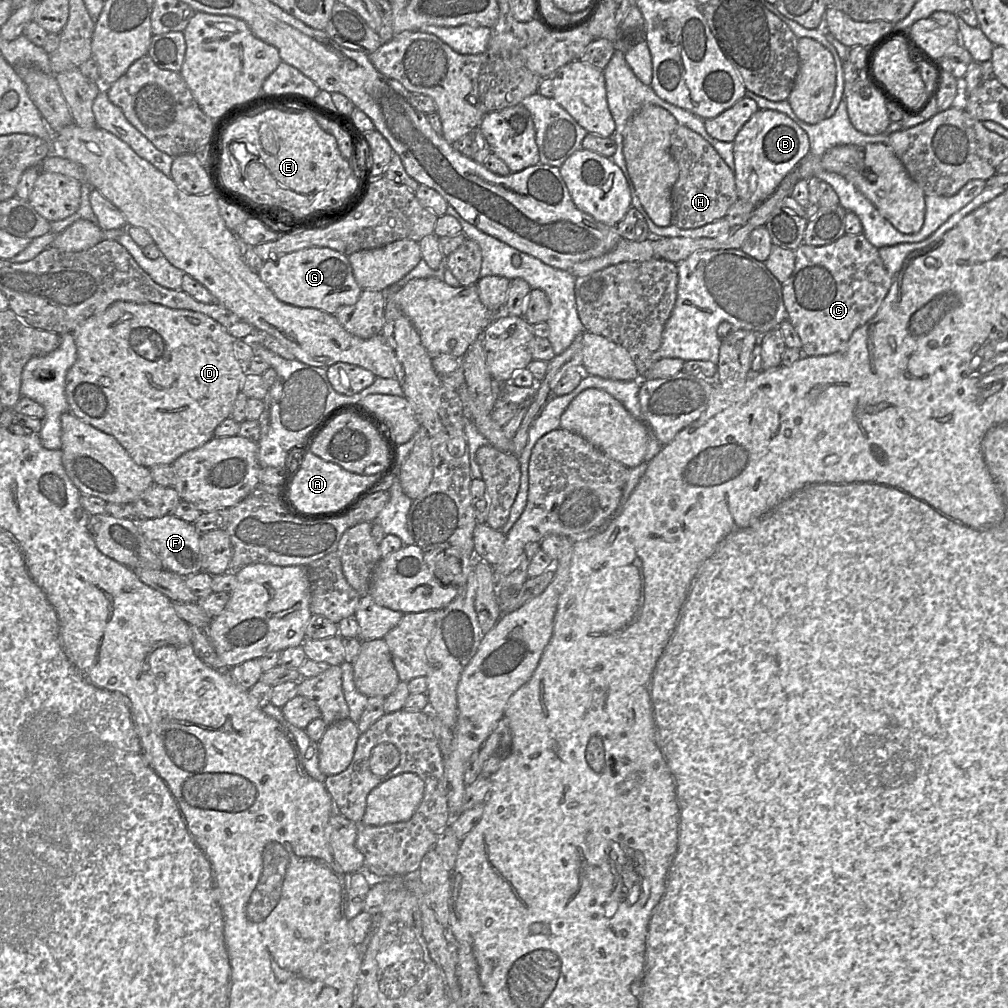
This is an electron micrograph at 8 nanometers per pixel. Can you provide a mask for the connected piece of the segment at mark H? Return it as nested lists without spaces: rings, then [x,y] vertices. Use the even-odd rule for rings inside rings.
[[[678,124],[674,130],[671,136],[670,152],[679,168],[679,176],[671,192],[671,225],[682,229],[694,229],[723,218],[738,199],[734,171],[729,168],[711,144],[684,125]]]

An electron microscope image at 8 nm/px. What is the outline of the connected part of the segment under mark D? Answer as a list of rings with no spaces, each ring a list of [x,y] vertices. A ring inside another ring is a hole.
[[[116,301],[105,311],[85,320],[73,332],[77,359],[66,374],[66,397],[69,412],[81,421],[112,435],[125,448],[133,461],[146,468],[165,464],[172,465],[184,453],[199,448],[214,437],[217,426],[231,417],[235,400],[241,391],[247,373],[247,366],[241,363],[234,352],[234,340],[226,329],[211,317],[192,310],[172,309],[156,303],[138,304],[127,301]]]

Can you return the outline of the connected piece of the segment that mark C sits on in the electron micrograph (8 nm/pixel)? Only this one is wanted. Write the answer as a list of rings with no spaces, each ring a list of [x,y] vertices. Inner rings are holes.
[[[845,233],[835,242],[820,247],[809,246],[802,243],[795,251],[795,253],[795,268],[790,278],[782,284],[782,290],[784,305],[788,313],[788,319],[795,327],[802,342],[802,348],[800,349],[802,352],[802,356],[821,356],[844,352],[847,348],[848,341],[852,336],[853,332],[858,327],[869,321],[879,309],[884,297],[886,296],[889,288],[891,287],[892,279],[894,276],[891,276],[885,269],[883,262],[879,256],[878,248],[872,245],[862,233],[858,235],[848,235]]]

